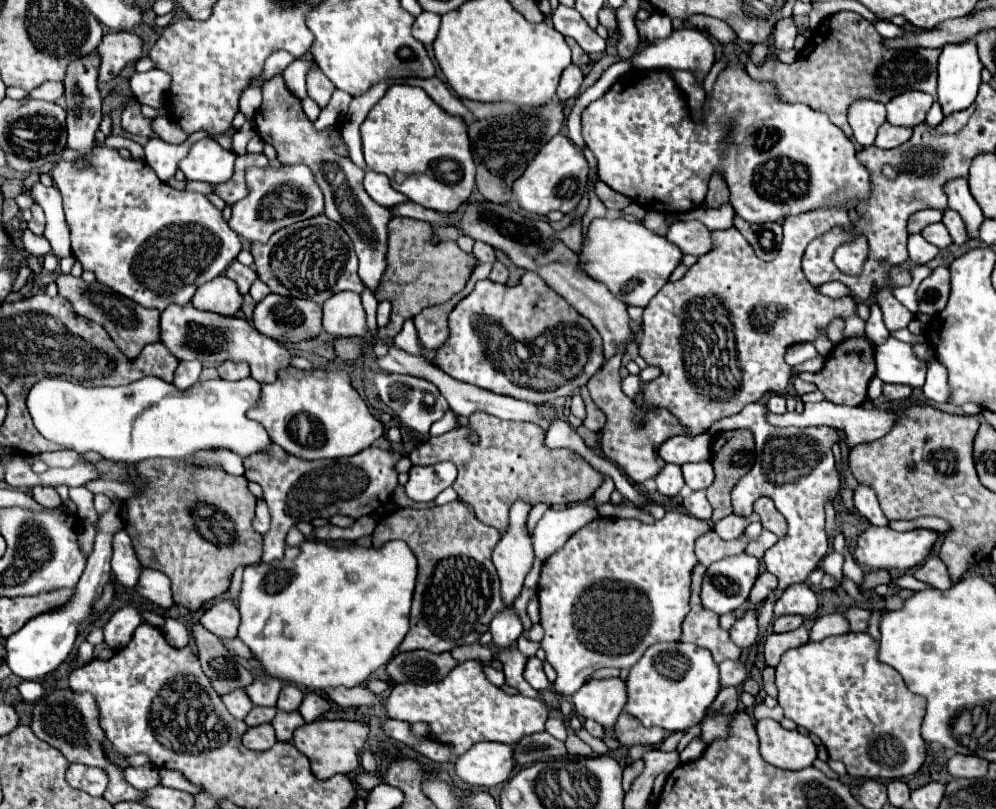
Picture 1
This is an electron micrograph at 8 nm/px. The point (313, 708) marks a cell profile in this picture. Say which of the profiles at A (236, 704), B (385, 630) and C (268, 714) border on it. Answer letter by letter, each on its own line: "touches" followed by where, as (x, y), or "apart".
A: apart
B: touches (316, 691)
C: apart

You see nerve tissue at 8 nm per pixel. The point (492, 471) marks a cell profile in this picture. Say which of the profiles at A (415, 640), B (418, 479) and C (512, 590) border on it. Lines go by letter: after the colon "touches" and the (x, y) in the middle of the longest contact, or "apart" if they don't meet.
A: touches (478, 518)
B: touches (440, 462)
C: touches (509, 511)

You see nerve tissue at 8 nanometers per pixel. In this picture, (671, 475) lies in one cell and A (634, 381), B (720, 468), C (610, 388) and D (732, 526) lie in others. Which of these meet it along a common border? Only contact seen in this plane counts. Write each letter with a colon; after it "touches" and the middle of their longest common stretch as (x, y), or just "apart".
A: apart
B: apart
C: touches (659, 471)
D: apart

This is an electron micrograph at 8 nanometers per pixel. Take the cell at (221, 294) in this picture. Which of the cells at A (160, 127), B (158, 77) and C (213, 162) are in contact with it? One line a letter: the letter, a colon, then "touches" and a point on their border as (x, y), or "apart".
A: apart
B: apart
C: apart

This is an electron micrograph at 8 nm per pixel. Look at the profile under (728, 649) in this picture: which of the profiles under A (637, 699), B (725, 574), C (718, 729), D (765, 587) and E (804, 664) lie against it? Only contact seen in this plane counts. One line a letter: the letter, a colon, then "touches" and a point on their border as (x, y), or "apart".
A: touches (704, 647)
B: touches (700, 598)
C: apart
D: apart
E: apart

